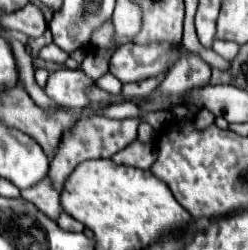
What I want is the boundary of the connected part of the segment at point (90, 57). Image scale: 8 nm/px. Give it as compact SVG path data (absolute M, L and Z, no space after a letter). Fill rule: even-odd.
M95 51L95 53L87 53L87 57L83 59L81 63L81 69L93 77L93 79L99 79L101 75L107 73L109 69L109 59L111 59L111 53L109 51Z

